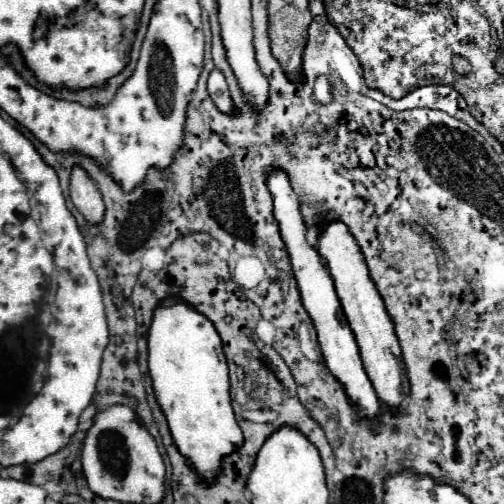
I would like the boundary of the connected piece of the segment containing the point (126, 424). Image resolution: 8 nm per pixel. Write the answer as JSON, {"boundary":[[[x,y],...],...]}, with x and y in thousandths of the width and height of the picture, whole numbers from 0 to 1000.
{"boundary":[[[218,804],[190,819],[163,883],[163,931],[175,966],[238,998],[313,998],[325,986],[325,915],[298,855],[254,804]]]}

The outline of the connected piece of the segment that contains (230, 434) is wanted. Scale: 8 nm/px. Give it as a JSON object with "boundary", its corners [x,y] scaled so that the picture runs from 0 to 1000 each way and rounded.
{"boundary":[[[357,585],[325,589],[306,613],[294,653],[294,728],[310,792],[333,831],[357,899],[401,950],[437,938],[437,915],[484,879],[456,804],[452,724],[421,637]]]}

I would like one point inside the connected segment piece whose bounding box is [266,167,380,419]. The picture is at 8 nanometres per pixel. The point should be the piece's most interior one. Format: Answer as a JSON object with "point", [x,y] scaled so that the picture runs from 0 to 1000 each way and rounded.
{"point":[677,702]}

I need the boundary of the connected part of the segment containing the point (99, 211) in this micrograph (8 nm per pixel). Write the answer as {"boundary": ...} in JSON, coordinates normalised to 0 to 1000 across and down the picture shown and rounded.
{"boundary":[[[147,327],[139,343],[139,395],[167,427],[167,435],[175,435],[179,442],[198,442],[206,427],[202,387],[183,351],[159,327]]]}

